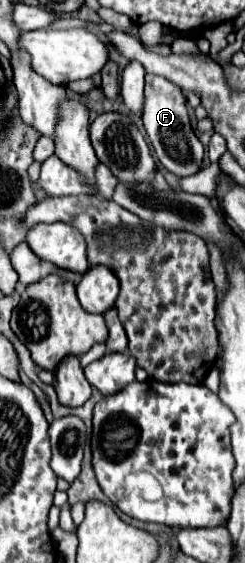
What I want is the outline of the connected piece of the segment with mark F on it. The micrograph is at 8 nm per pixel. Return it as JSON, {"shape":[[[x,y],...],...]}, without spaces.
{"shape":[[[145,75],[145,109],[143,109],[143,125],[149,135],[149,141],[163,163],[167,171],[171,171],[177,177],[189,177],[201,171],[203,163],[203,145],[195,137],[189,115],[187,115],[187,105],[185,105],[185,95],[183,91],[167,81],[161,75]]]}

